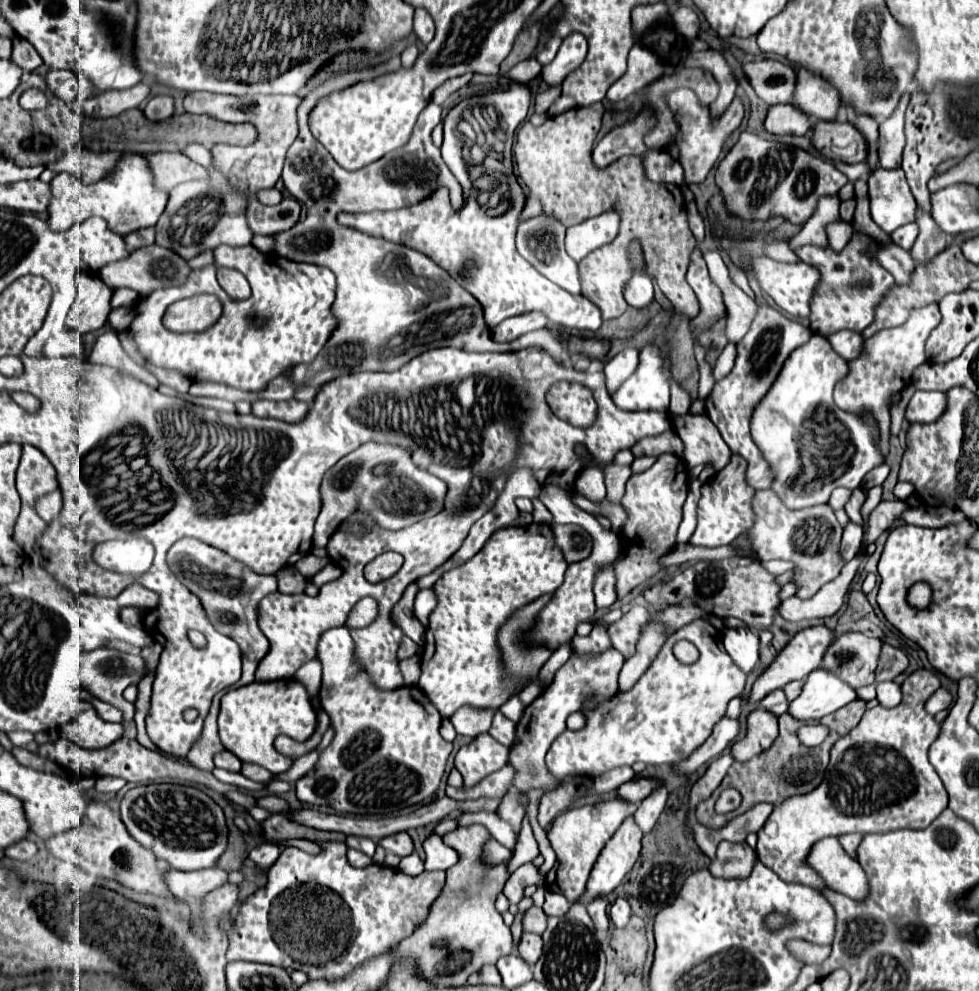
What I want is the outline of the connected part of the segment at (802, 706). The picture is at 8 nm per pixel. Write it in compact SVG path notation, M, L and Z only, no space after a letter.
M818 668L810 672L802 694L790 704L790 714L798 720L820 720L856 698L856 690L840 676Z

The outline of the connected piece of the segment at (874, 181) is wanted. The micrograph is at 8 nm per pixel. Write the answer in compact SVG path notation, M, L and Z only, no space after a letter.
M876 168L868 178L868 188L872 220L886 234L916 220L916 200L903 170Z

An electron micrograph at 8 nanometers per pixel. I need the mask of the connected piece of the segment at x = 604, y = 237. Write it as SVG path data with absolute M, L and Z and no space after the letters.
M606 212L566 230L566 252L580 262L586 254L608 244L618 234L618 214Z

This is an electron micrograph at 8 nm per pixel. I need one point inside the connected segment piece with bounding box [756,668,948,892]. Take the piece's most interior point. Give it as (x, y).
(879, 779)

